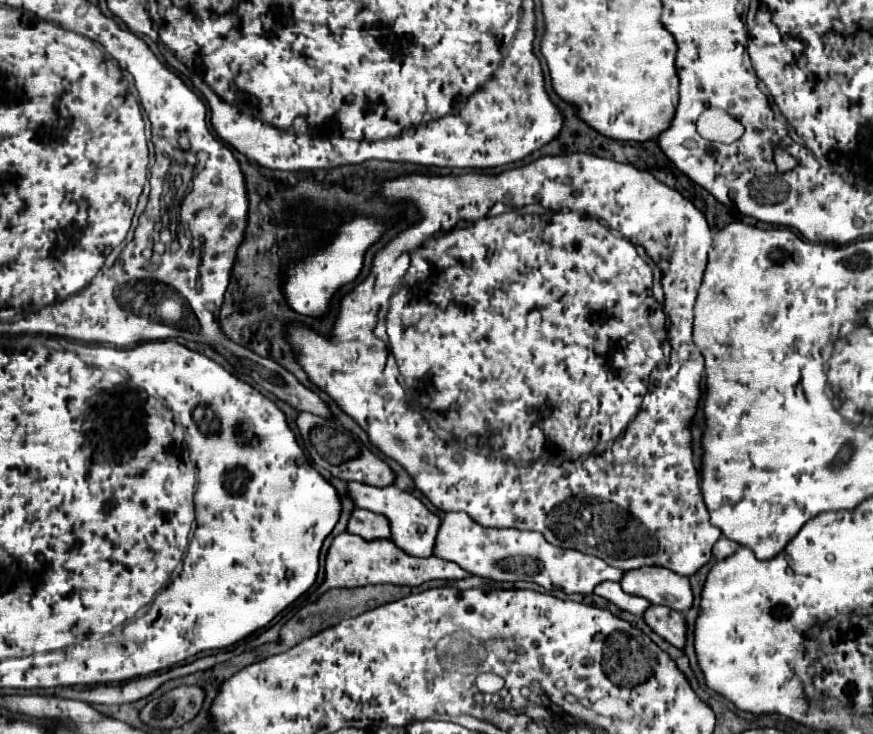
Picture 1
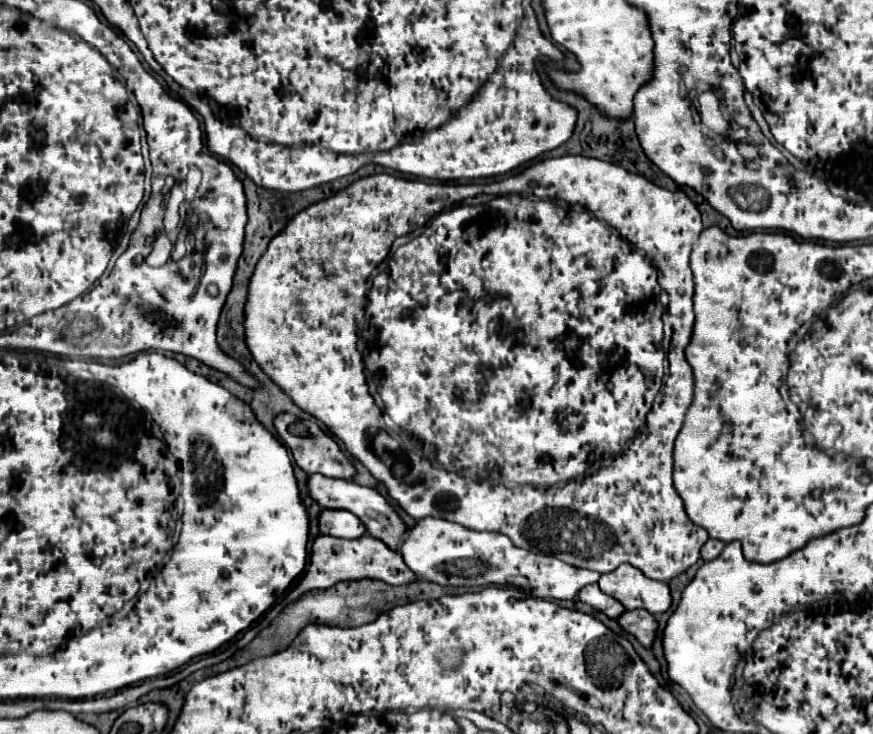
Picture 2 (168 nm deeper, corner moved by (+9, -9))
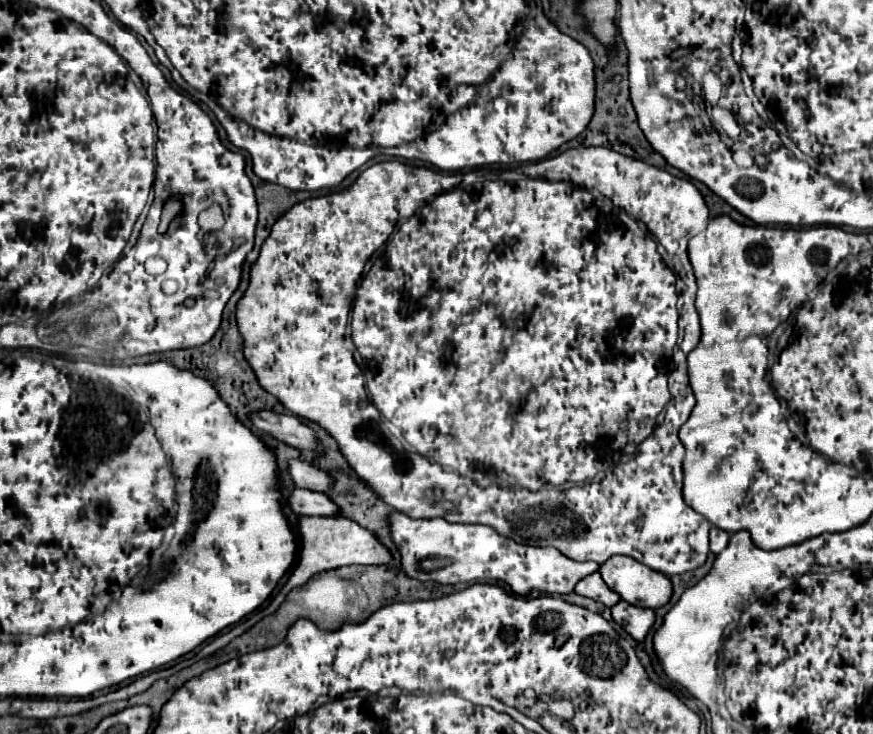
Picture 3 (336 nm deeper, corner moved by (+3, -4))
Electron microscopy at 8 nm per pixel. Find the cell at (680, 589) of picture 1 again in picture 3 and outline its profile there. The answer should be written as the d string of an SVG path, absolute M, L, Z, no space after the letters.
M627 555L611 557L599 567L599 573L607 587L619 593L621 599L631 605L659 609L671 599L669 577L641 565Z

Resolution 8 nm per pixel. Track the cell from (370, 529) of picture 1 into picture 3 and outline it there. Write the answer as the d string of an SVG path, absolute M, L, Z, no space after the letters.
M295 489L289 497L289 507L299 515L315 515L315 517L337 517L339 507L331 501L329 495L307 491L307 489Z

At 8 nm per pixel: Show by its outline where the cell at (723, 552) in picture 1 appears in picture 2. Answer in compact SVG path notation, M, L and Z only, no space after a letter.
M709 538L709 540L705 542L705 546L701 548L701 558L703 558L703 560L713 560L713 558L717 558L717 556L721 554L723 546L725 546L725 542Z

